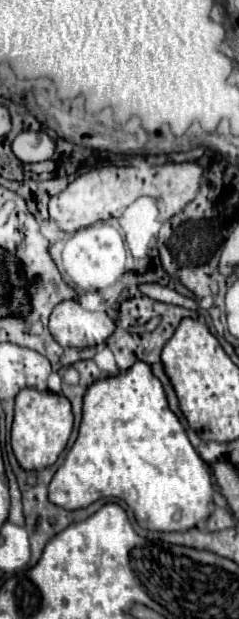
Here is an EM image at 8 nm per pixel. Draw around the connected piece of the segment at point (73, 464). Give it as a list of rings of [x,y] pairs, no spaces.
[[[141,361],[121,375],[99,379],[99,383],[87,389],[79,437],[49,485],[51,503],[69,511],[87,507],[103,497],[123,499],[135,513],[137,523],[147,531],[189,531],[207,521],[213,513],[209,467],[193,449],[177,415],[169,409],[161,381],[153,375],[151,367]]]

